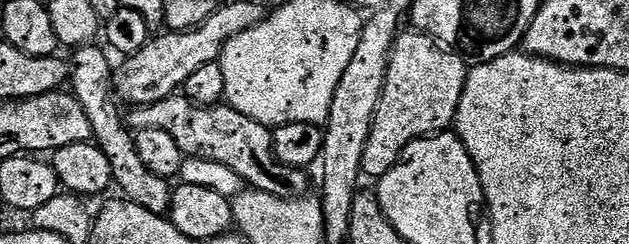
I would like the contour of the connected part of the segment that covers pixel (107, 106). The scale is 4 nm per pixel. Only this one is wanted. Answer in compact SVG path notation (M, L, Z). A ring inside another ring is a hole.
M85 46L71 53L70 91L86 110L86 118L90 118L94 142L106 154L115 187L124 191L121 192L123 199L150 210L150 214L167 217L172 206L173 185L165 177L154 174L154 170L150 170L142 162L136 137L130 131L122 112L120 116L121 105L114 91L114 67L108 61L109 53L103 47L96 47Z

